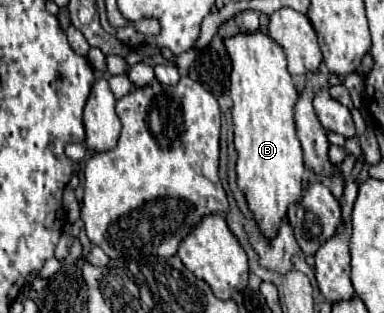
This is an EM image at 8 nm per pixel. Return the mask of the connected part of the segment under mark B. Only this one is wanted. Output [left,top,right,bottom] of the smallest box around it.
[225,35,303,233]

